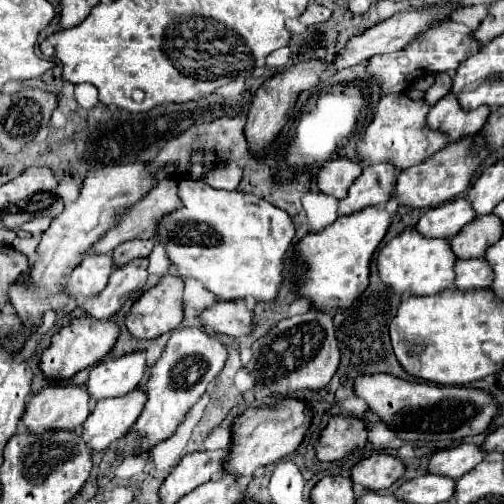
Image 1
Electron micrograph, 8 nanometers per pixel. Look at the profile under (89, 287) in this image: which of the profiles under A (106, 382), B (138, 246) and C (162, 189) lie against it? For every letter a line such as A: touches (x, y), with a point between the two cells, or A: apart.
A: apart
B: touches (113, 259)
C: touches (100, 252)

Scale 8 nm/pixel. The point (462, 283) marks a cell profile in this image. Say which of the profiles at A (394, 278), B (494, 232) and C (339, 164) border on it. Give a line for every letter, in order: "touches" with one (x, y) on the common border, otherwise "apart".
A: touches (455, 272)
B: touches (470, 257)
C: apart

